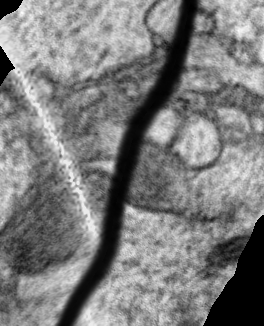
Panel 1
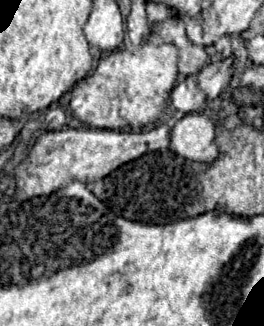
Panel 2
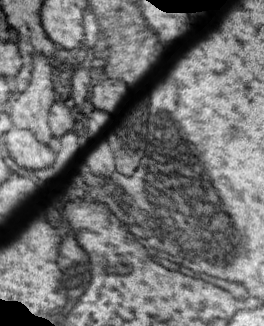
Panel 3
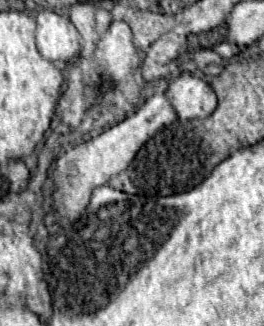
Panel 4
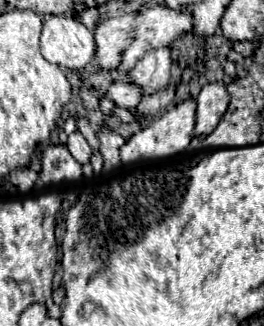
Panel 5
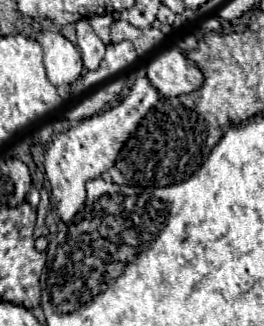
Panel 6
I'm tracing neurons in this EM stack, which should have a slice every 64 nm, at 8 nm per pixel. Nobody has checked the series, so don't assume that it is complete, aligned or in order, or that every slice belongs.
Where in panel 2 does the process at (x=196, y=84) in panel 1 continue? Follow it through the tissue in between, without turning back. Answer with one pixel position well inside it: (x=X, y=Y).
(x=211, y=81)

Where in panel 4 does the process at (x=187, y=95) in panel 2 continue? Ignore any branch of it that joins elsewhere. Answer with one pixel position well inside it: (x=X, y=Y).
(x=152, y=70)

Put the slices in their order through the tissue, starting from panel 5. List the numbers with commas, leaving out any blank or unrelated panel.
5, 3, 1, 4, 6, 2

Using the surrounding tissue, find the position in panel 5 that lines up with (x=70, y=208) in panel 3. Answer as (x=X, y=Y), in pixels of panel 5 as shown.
(x=60, y=162)

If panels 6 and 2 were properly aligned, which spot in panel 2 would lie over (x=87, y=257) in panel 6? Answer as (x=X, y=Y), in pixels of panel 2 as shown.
(x=27, y=244)

